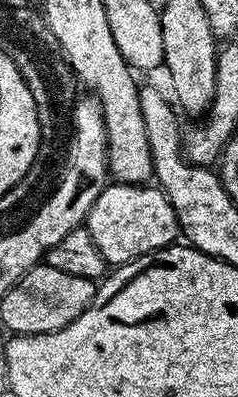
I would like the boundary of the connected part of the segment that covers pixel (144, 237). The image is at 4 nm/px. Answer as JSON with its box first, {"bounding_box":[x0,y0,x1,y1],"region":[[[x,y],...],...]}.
{"bounding_box":[86,181,181,265],"region":[[[115,181],[109,182],[102,193],[98,193],[94,205],[90,205],[86,226],[94,245],[98,245],[98,253],[102,253],[108,265],[129,263],[173,246],[181,234],[174,209],[159,186]]]}

